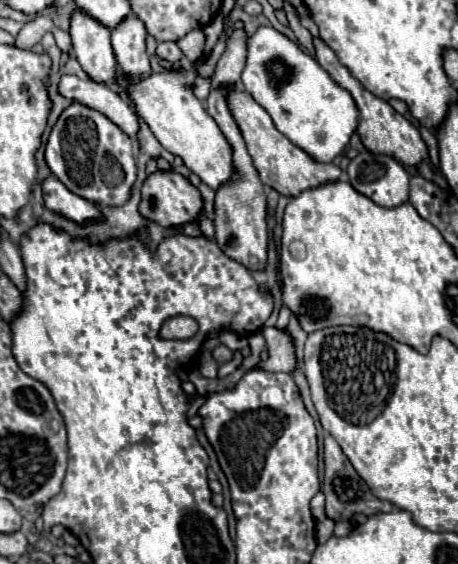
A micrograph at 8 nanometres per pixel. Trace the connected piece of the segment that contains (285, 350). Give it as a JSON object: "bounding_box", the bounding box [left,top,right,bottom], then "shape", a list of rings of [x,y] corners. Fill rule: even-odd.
{"bounding_box":[256,328,296,372],"shape":[[[262,328],[262,336],[266,340],[270,358],[264,362],[260,360],[256,368],[268,372],[290,372],[296,366],[296,358],[294,358],[294,344],[288,332],[280,332],[276,328]]]}

